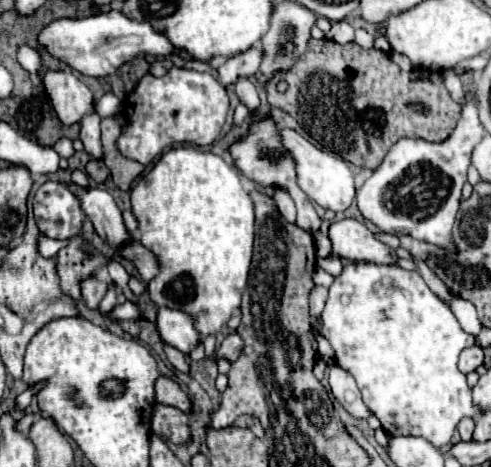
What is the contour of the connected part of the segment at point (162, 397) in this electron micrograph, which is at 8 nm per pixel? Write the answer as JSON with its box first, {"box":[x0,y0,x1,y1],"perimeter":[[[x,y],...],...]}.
{"box":[156,376,192,412],"perimeter":[[[160,376],[158,382],[156,382],[156,402],[176,406],[182,412],[192,410],[192,400],[188,398],[188,394],[174,380],[170,380],[168,376]]]}

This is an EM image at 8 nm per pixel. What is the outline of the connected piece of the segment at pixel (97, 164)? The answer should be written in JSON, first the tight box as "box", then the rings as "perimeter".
{"box":[86,160,108,184],"perimeter":[[[90,160],[90,162],[86,164],[86,174],[88,174],[96,184],[102,184],[102,182],[106,180],[106,176],[108,176],[108,168],[106,168],[106,164],[104,164],[102,160]]]}

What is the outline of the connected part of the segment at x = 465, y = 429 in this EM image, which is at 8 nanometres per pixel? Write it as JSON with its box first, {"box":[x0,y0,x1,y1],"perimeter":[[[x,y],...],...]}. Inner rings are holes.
{"box":[458,418,474,442],"perimeter":[[[462,418],[460,424],[458,424],[458,432],[460,432],[464,442],[470,442],[472,440],[472,432],[474,432],[474,420],[472,418]]]}

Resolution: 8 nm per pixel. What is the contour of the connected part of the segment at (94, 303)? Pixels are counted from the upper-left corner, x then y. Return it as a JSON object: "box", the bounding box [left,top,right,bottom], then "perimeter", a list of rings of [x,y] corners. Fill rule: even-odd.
{"box":[82,278,108,308],"perimeter":[[[90,278],[90,280],[84,280],[82,282],[82,296],[84,296],[84,302],[88,308],[98,308],[100,300],[104,298],[106,294],[106,288],[108,284],[106,282],[100,282],[98,278]]]}

